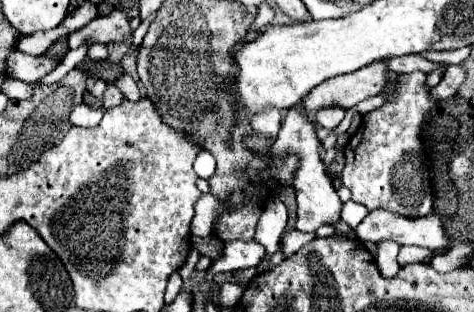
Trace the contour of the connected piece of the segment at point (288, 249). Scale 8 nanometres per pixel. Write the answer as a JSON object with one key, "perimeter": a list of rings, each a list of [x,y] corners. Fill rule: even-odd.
{"perimeter":[[[292,229],[288,232],[288,235],[282,239],[282,253],[286,257],[294,255],[302,245],[306,245],[308,241],[316,239],[316,233],[304,233],[296,229]]]}

